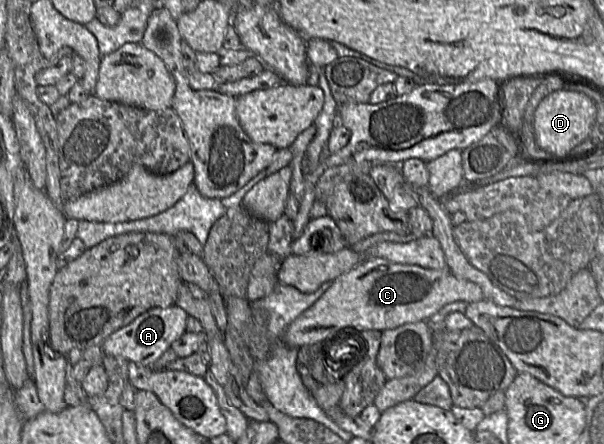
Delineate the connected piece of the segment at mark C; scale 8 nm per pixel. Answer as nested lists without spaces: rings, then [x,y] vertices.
[[[384,258],[365,259],[336,278],[322,296],[283,333],[289,347],[299,349],[318,342],[348,337],[348,332],[377,330],[384,332],[405,324],[428,321],[447,304],[483,299],[481,288],[457,278],[450,270],[425,269],[417,265],[393,263]]]

